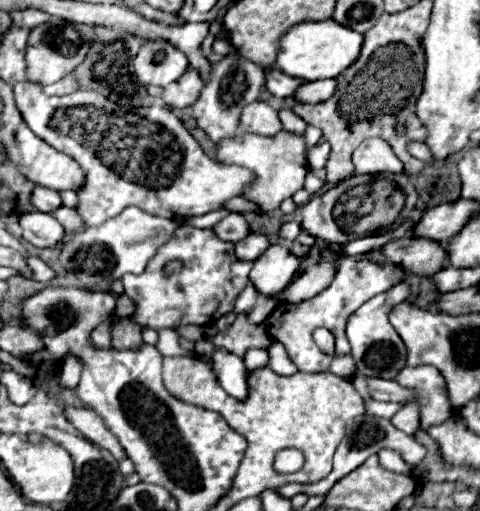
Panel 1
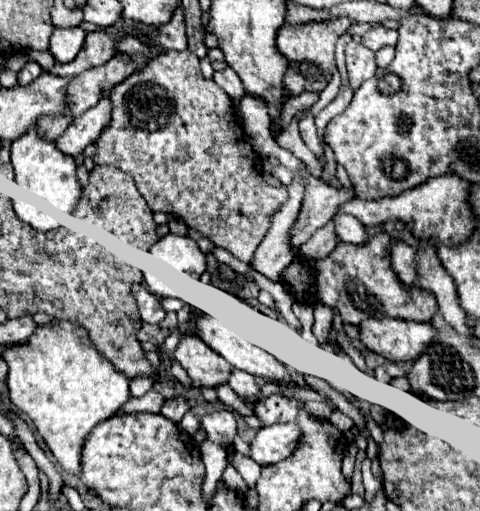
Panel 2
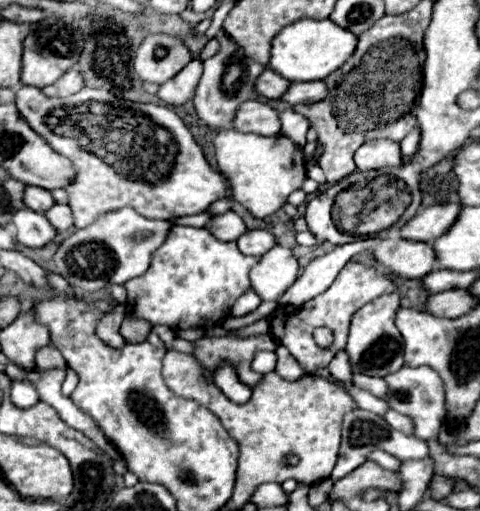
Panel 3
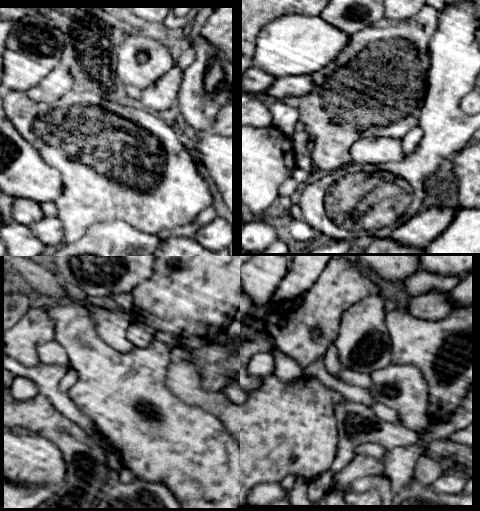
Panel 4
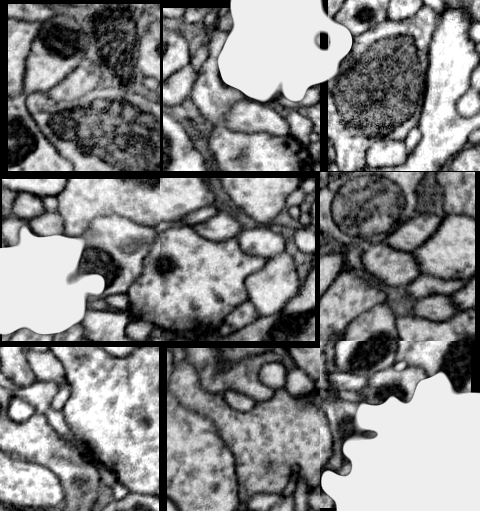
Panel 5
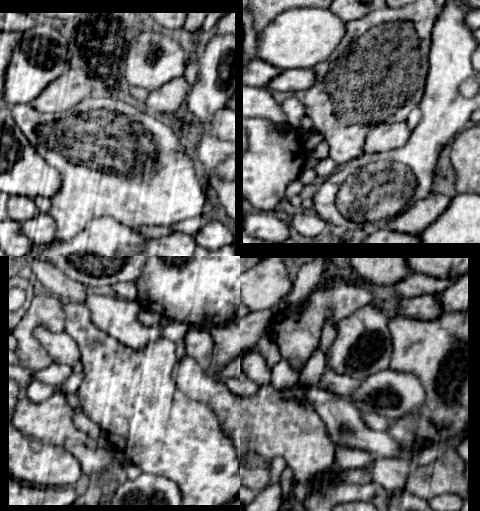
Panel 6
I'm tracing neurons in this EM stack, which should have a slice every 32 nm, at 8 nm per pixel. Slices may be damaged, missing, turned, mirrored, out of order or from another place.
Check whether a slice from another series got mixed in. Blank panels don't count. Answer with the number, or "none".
2

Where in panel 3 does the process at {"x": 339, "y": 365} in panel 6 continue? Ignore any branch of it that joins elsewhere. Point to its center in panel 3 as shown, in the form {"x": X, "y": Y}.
{"x": 375, "y": 346}

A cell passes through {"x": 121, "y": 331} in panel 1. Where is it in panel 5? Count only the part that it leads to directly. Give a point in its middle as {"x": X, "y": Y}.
{"x": 140, "y": 330}

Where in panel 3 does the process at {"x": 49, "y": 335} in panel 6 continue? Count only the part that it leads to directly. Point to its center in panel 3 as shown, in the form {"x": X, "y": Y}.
{"x": 47, "y": 358}

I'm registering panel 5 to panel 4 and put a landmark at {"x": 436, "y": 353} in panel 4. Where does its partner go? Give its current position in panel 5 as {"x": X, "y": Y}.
{"x": 444, "y": 352}

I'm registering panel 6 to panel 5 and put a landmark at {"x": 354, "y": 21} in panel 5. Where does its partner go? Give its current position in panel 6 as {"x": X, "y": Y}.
{"x": 353, "y": 7}

